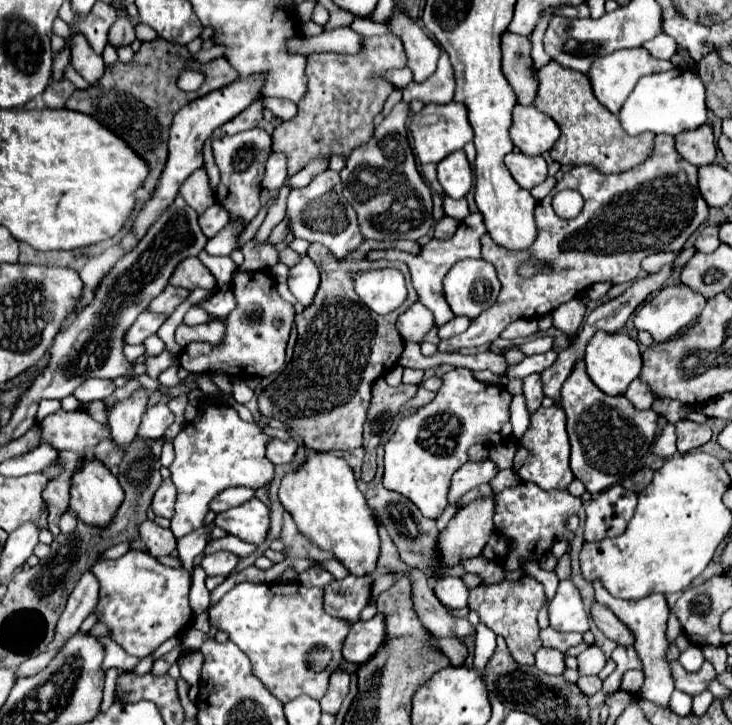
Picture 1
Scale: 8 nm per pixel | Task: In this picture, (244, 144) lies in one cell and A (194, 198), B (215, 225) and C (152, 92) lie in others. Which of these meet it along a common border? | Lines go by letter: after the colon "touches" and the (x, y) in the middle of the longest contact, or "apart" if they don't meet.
A: touches (213, 196)
B: touches (225, 210)
C: apart

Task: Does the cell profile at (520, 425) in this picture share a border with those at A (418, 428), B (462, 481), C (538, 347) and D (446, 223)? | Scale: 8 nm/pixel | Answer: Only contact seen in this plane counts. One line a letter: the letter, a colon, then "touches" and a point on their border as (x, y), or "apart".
A: touches (509, 411)
B: apart
C: apart
D: apart

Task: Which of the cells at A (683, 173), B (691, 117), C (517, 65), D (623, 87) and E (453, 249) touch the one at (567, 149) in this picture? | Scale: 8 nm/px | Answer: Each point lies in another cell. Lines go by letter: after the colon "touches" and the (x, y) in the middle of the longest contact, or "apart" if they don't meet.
A: touches (619, 171)
B: touches (629, 133)
C: touches (538, 87)
D: touches (596, 96)
E: apart

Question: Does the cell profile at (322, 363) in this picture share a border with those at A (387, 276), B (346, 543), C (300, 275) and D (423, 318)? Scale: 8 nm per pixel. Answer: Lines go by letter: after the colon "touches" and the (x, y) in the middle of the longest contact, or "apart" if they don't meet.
A: touches (364, 302)
B: touches (321, 451)
C: touches (319, 278)
D: touches (398, 330)

